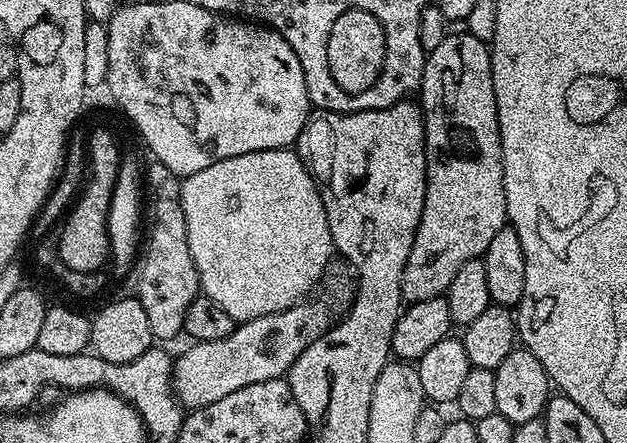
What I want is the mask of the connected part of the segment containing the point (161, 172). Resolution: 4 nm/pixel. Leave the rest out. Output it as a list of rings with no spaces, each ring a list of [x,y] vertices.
[[[151,162],[148,187],[154,190],[158,200],[154,203],[154,215],[150,229],[150,248],[140,255],[140,279],[136,297],[140,305],[144,305],[144,313],[148,313],[148,325],[152,329],[155,340],[174,339],[184,331],[184,317],[188,313],[188,305],[200,293],[201,283],[195,263],[188,249],[186,236],[186,218],[182,212],[180,199],[180,179],[160,162]]]

